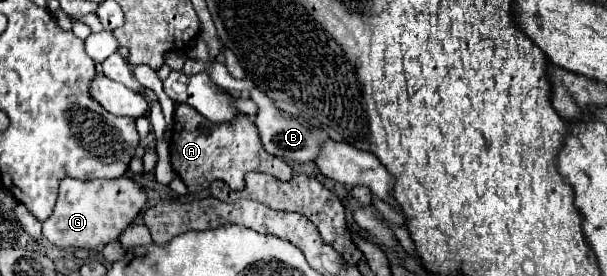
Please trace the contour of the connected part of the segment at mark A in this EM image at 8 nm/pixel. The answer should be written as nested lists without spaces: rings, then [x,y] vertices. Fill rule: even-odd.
[[[177,103],[175,105],[175,125],[173,125],[173,131],[171,131],[171,143],[169,143],[169,149],[171,149],[171,165],[175,169],[175,173],[183,179],[183,183],[187,185],[189,193],[195,193],[195,191],[201,191],[201,189],[207,189],[211,181],[215,179],[221,179],[225,181],[231,189],[235,191],[241,191],[245,181],[245,173],[249,171],[261,171],[261,173],[269,173],[281,181],[287,181],[291,179],[293,175],[293,169],[279,157],[271,157],[265,149],[263,149],[263,143],[259,141],[259,131],[255,129],[255,123],[251,117],[243,117],[243,113],[239,117],[235,117],[235,121],[229,121],[225,125],[215,125],[213,121],[207,121],[205,117],[197,117],[197,111],[191,107],[191,105],[183,105],[183,103]]]

